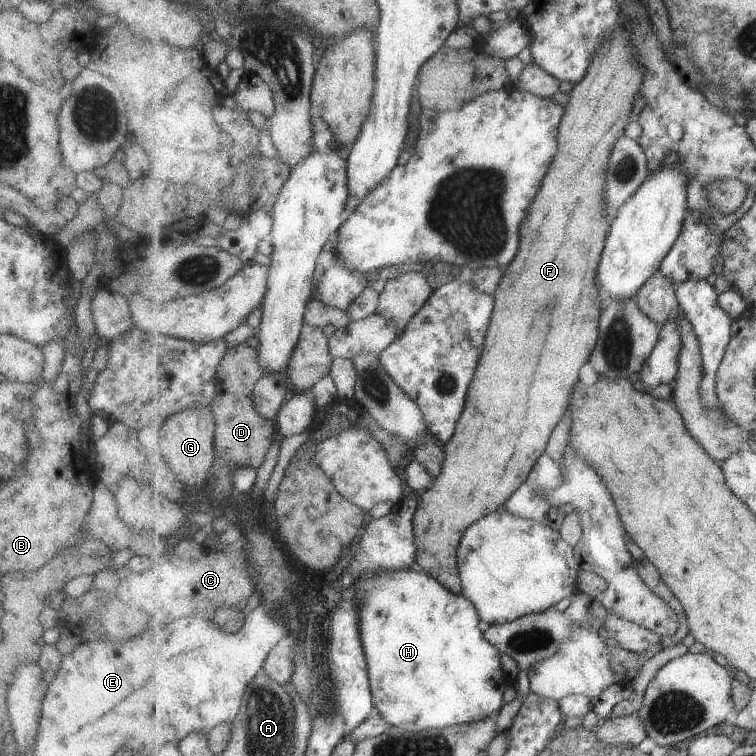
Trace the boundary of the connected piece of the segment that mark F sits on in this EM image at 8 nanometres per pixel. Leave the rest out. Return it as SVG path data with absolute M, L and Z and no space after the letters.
M621 12L621 24L619 26L621 26L621 28L617 28L619 34L613 36L609 42L607 40L603 42L603 46L595 52L593 62L591 62L591 67L585 78L581 82L575 83L570 91L563 120L560 124L560 135L558 138L559 152L557 152L554 163L551 164L550 171L545 176L541 191L539 191L538 196L535 196L535 200L531 203L529 210L527 210L527 216L523 220L519 252L513 259L513 262L505 267L505 274L501 279L498 289L493 294L495 297L493 317L485 339L483 356L479 360L473 382L471 382L468 390L465 410L459 419L458 427L453 438L444 446L446 457L443 470L441 470L441 474L434 480L433 484L421 495L419 508L415 514L415 544L417 544L417 561L415 565L422 568L427 574L433 576L433 578L439 580L445 588L451 589L451 592L458 595L461 595L464 590L459 572L458 552L466 530L478 520L485 518L488 514L503 507L511 496L522 487L522 484L526 482L527 478L529 478L539 458L545 454L553 430L557 428L557 424L567 414L569 404L571 404L571 394L573 394L573 390L575 390L575 386L579 382L579 370L591 358L591 354L593 354L600 337L599 318L601 318L601 312L605 302L604 297L601 296L597 279L604 248L606 247L606 240L612 224L610 215L605 212L605 200L603 200L605 186L607 186L607 164L609 164L609 158L613 154L613 148L615 148L617 140L625 136L623 134L625 126L633 120L631 113L633 101L641 95L641 88L643 88L643 82L645 82L645 70L641 68L641 64L633 56L633 43L629 32L627 32L625 12Z

